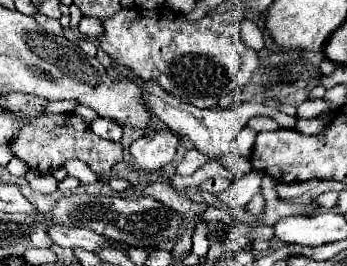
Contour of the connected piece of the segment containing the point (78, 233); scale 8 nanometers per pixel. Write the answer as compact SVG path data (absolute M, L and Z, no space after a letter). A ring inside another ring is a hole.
M49 224L47 228L49 238L53 240L53 244L61 246L61 248L85 248L85 250L99 250L105 246L113 246L105 236L95 234L93 230L87 228L65 228L63 224Z

